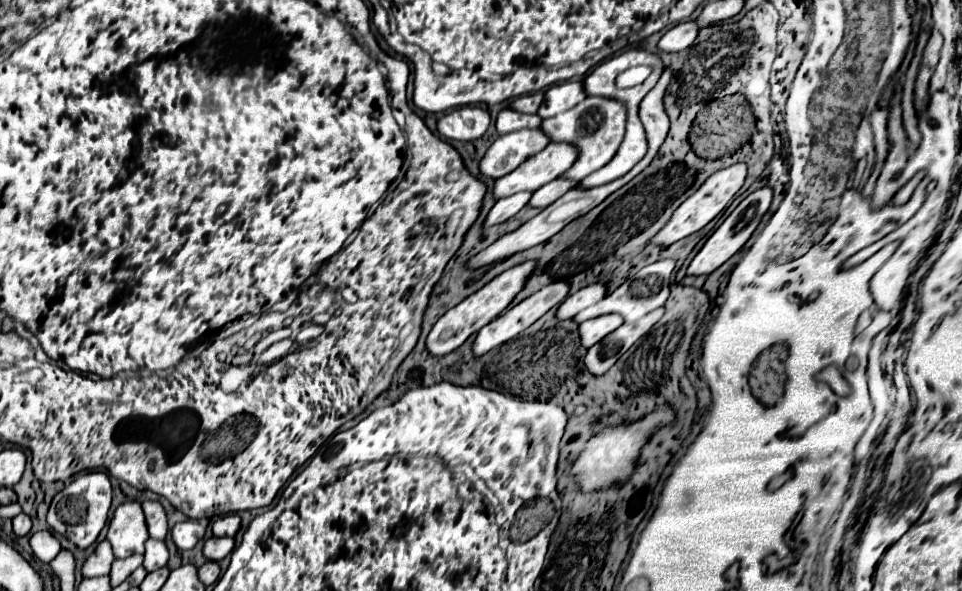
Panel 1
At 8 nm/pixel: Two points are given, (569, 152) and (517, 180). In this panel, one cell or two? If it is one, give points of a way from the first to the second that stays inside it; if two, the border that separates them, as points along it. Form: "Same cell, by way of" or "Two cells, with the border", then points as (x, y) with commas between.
Same cell, by way of (543, 174)

